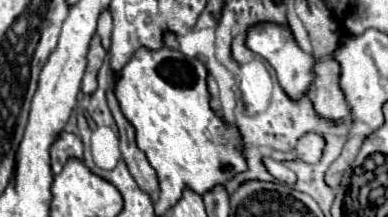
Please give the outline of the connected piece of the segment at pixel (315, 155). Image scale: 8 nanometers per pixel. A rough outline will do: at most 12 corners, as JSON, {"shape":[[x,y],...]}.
{"shape":[[306,133],[298,139],[296,157],[318,163],[324,137]]}

